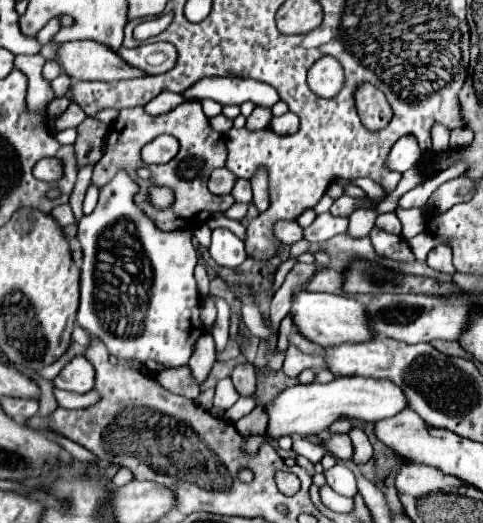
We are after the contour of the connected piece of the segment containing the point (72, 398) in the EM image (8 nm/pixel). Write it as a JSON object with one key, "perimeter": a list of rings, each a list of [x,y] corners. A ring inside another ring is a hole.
{"perimeter":[[[54,387],[54,397],[56,397],[60,407],[66,407],[66,409],[82,409],[84,407],[86,409],[88,405],[98,403],[100,395],[96,393],[96,389],[78,395],[78,393],[70,393],[70,391],[62,391],[62,389]]]}

